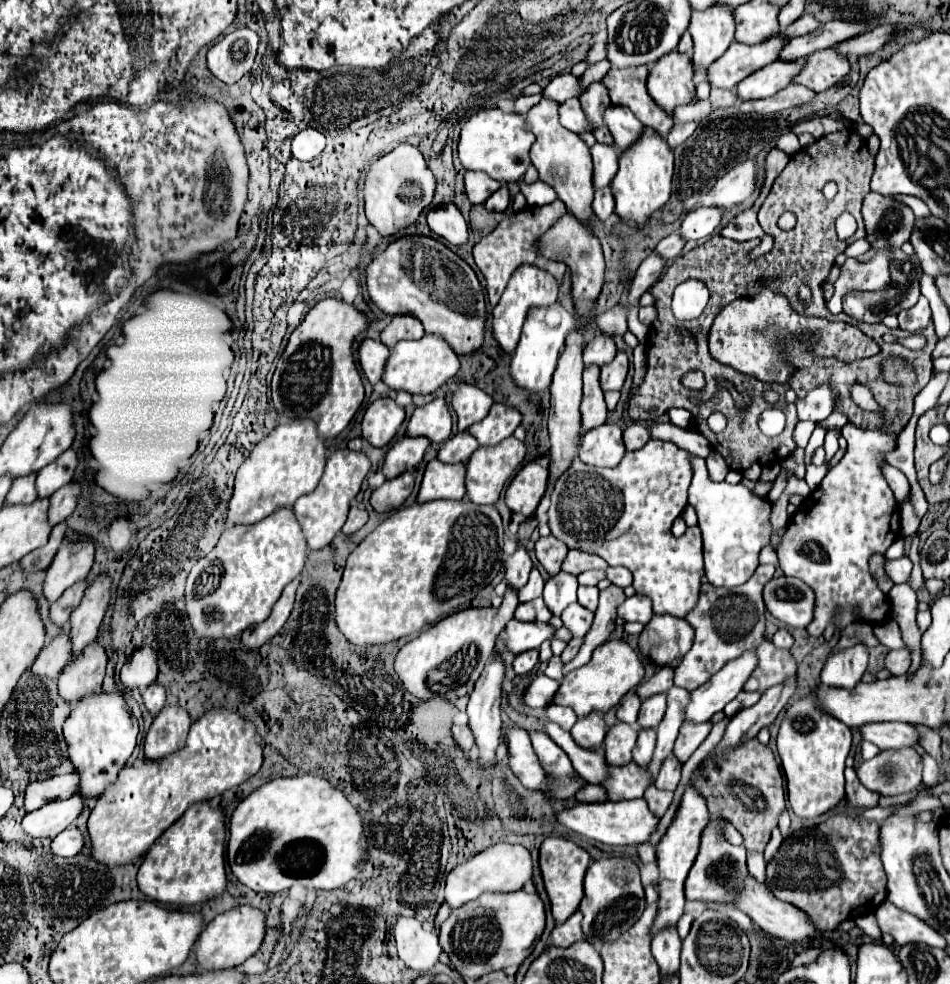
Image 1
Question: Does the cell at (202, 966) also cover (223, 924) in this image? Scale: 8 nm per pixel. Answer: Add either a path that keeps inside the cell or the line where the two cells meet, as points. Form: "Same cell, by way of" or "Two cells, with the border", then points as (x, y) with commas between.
Same cell, by way of (209, 945)

